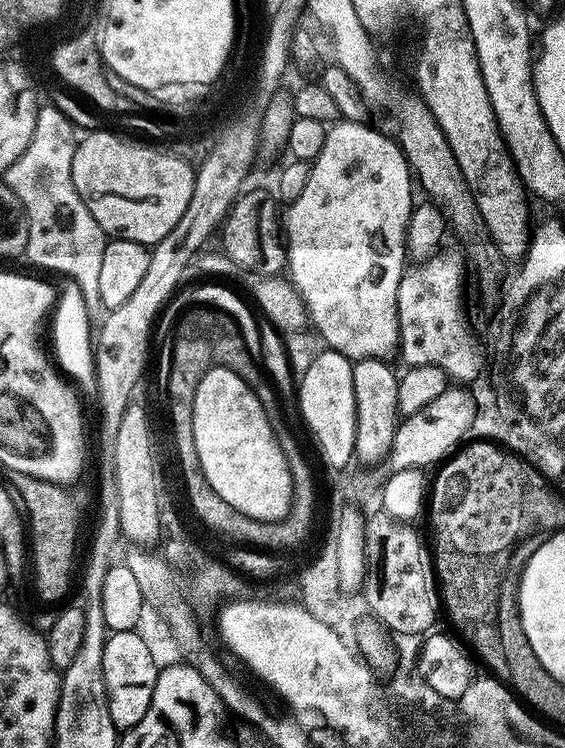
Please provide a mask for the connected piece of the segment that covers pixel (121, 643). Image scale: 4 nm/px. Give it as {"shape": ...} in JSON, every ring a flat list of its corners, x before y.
{"shape":[[136,630,114,632,105,639,100,658,103,695,106,697,112,724,118,730,131,730,150,706,158,671,158,663,156,664,155,658,152,657,152,651]]}

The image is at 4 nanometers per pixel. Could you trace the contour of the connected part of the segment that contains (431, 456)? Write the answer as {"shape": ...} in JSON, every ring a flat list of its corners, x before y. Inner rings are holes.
{"shape":[[447,387,437,399,426,406,424,410,426,420,405,419,397,427,395,438,393,438,392,451,388,457,390,468,393,471,415,466,426,468,428,464,434,466,441,463,466,438,464,436,471,428,476,416,475,412,469,408,471,404,469,396,462,394,460,389]]}

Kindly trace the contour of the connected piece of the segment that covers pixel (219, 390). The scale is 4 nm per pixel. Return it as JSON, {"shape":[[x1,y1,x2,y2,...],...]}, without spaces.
{"shape":[[212,368,202,378,202,382,198,382,198,390,194,394,194,446,198,450,202,474,209,486,214,490,214,494,218,494,218,498,222,498,225,502,230,502,230,506,234,506,234,510,238,510,255,520,283,520,292,505,290,466,288,465,288,460,284,457,284,452,280,449,277,429,275,427,272,429,272,427,274,427,273,421,262,410,255,391,246,382,242,382,242,378,238,378,238,374,234,374,225,368]]}

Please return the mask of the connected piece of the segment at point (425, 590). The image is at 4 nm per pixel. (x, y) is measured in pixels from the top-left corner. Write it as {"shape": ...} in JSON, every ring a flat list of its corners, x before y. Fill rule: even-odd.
{"shape":[[412,525,409,530,402,530,398,536,398,544,402,546,390,546,390,554,385,561,386,564,386,592,388,596,374,600,374,609,371,613,377,619,383,621,389,631,395,635,408,636,404,638,414,638,416,634,427,633,436,620,436,614,440,612,440,599,438,584,435,579,434,560,431,551,428,550,419,536,419,531],[402,550,402,558,400,558]]}

